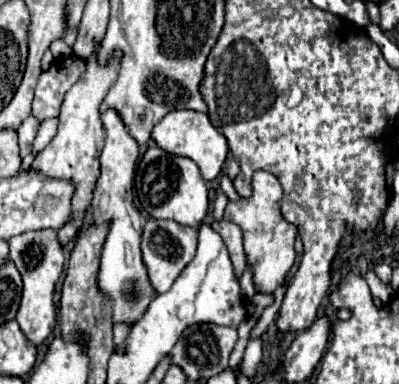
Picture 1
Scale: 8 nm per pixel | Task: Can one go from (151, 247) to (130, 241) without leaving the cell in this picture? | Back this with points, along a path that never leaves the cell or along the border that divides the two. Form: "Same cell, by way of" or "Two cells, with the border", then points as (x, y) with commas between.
Two cells, with the border (148, 217), (142, 232), (140, 250), (146, 265), (148, 278), (152, 283), (152, 288), (157, 293)

